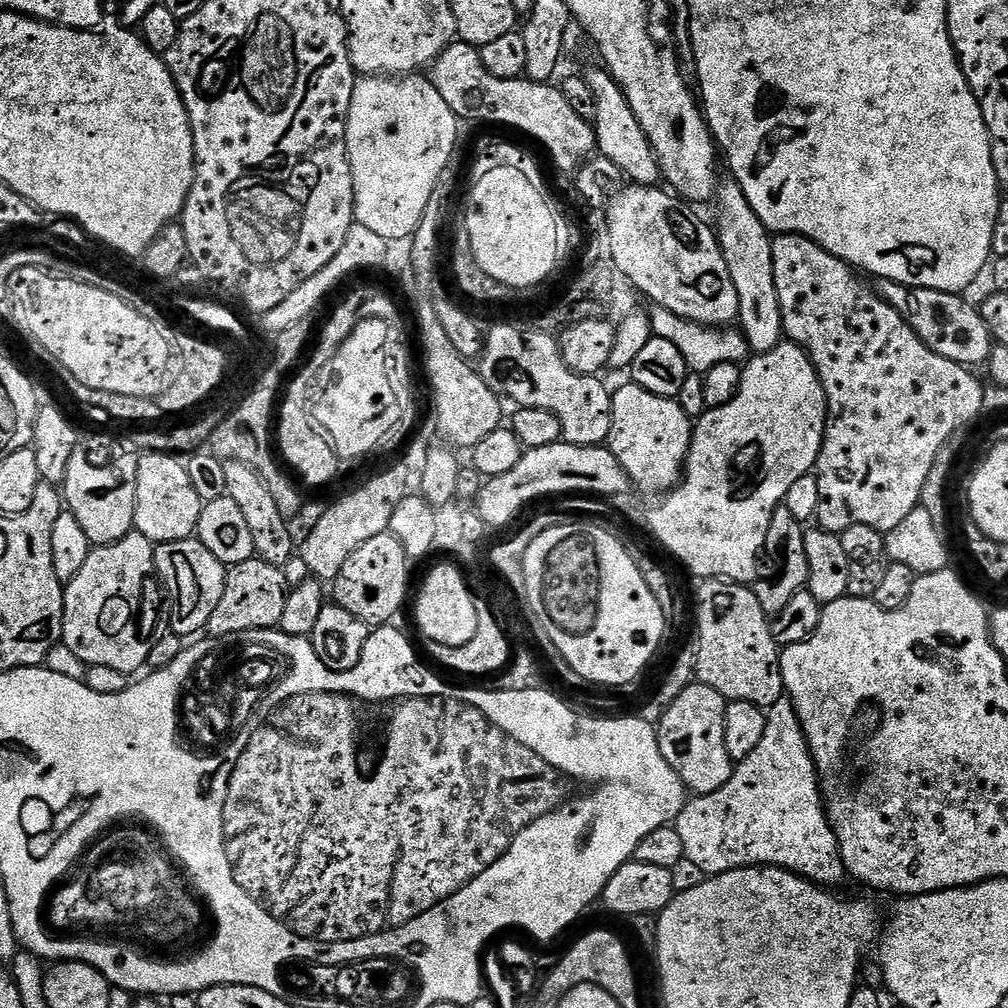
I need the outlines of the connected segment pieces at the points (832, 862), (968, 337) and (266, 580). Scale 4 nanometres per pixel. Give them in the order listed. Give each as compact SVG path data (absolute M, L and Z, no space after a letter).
M782 698L778 702L774 702L774 706L766 709L768 717L766 718L766 731L762 733L762 743L754 749L754 754L750 754L745 760L739 761L733 767L730 782L726 782L726 786L722 786L722 790L718 790L709 796L696 796L689 799L685 804L682 814L678 814L678 818L674 822L674 827L678 830L678 835L682 838L682 850L684 851L684 859L690 865L704 872L706 876L717 876L730 870L740 868L782 868L788 872L797 873L799 876L805 877L820 887L836 888L843 879L847 877L845 864L842 862L842 854L838 846L838 838L834 834L834 830L828 821L825 801L820 801L820 780L816 764L812 761L812 751L808 748L808 739L804 737L804 731L800 725L798 714L794 710L791 700Z
M879 279L876 284L877 292L888 304L894 306L902 318L910 325L916 334L922 338L924 344L930 346L940 357L950 358L964 367L977 367L976 364L983 365L987 363L988 356L992 351L994 344L991 339L991 333L985 326L983 313L976 309L966 300L964 296L957 293L944 291L934 291L929 288L907 288L904 284L894 283L890 279Z
M259 558L231 565L224 577L222 598L208 619L207 635L231 638L246 630L275 629L282 618L282 610L286 610L289 591L283 568L276 568Z

